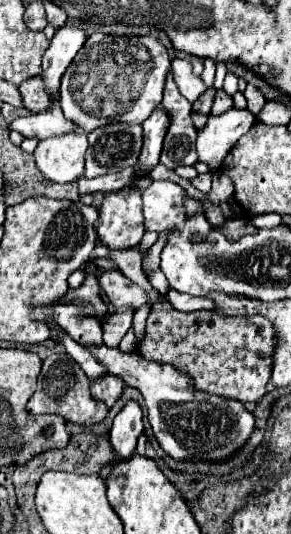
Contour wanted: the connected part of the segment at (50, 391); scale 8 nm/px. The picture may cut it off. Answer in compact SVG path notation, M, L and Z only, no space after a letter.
M53 353L43 361L43 369L37 381L37 391L29 399L27 409L31 413L59 413L67 421L73 421L79 425L99 423L107 415L107 405L103 405L99 399L91 395L89 379L85 371L79 367L79 363L69 353Z

